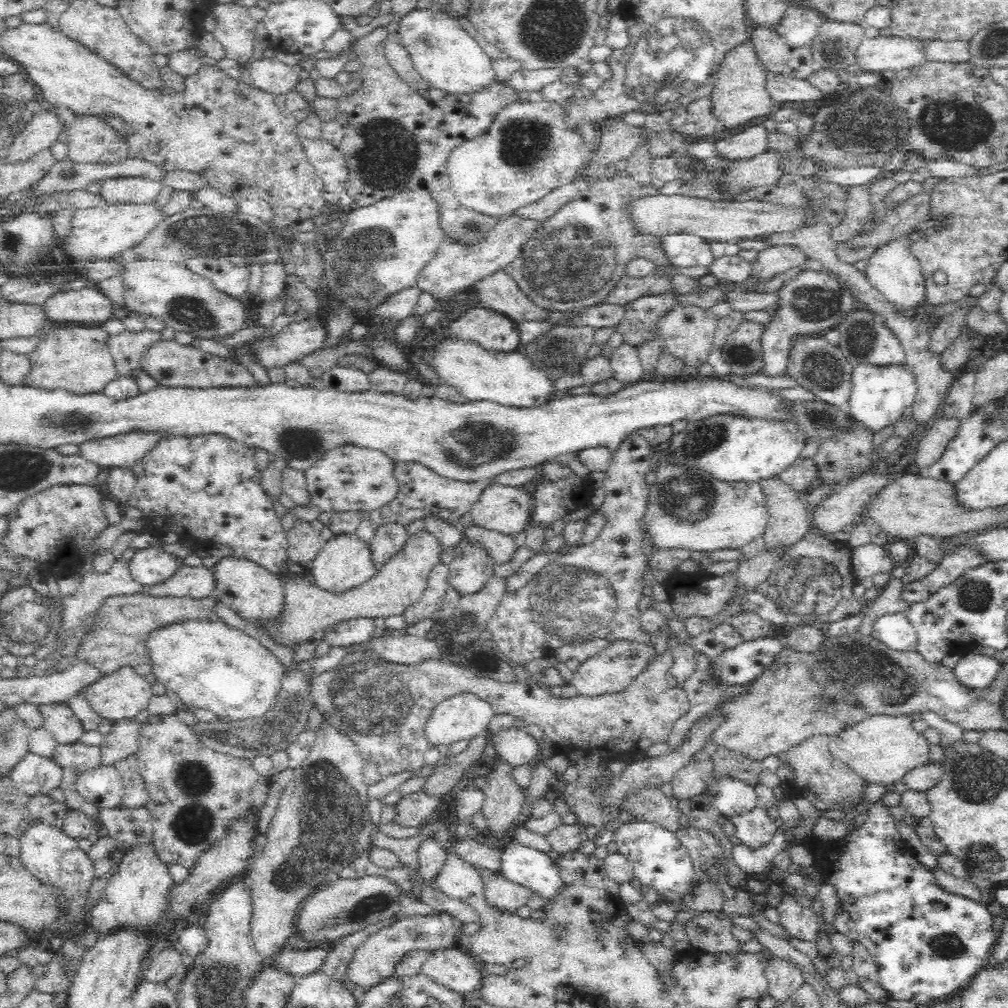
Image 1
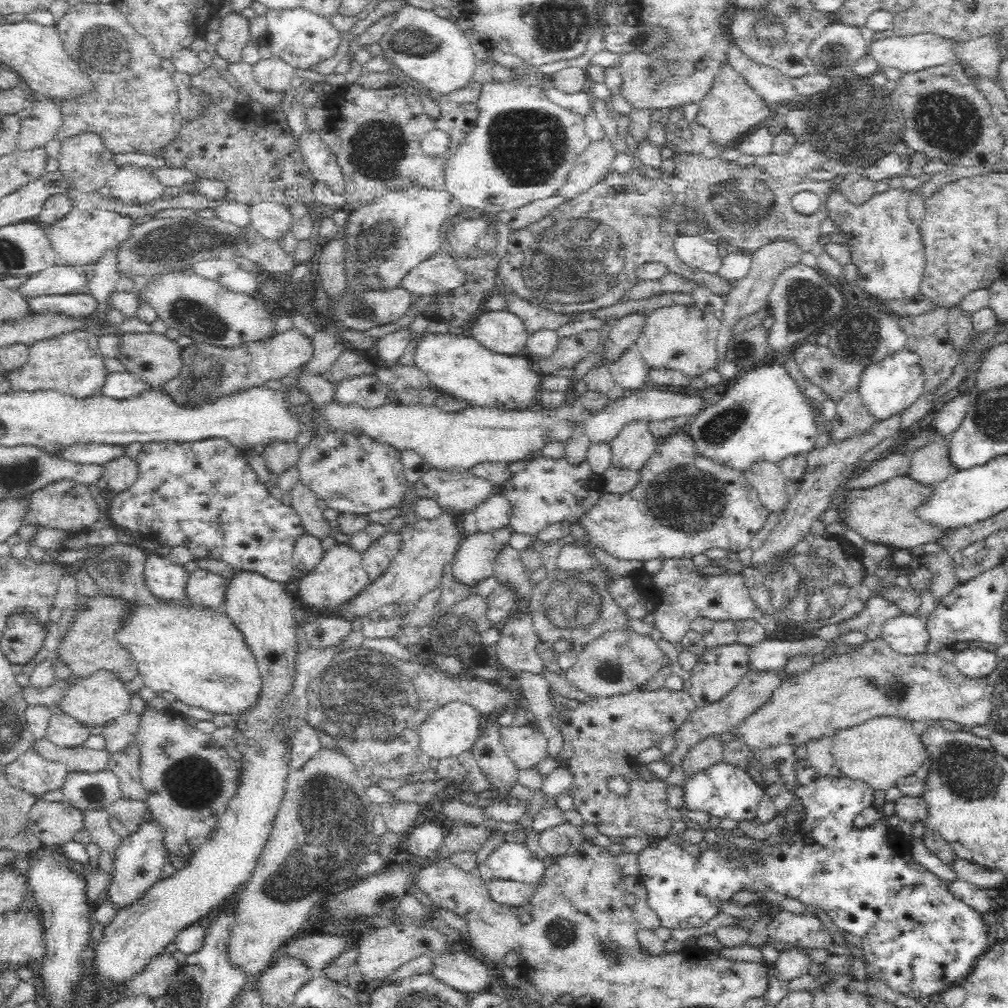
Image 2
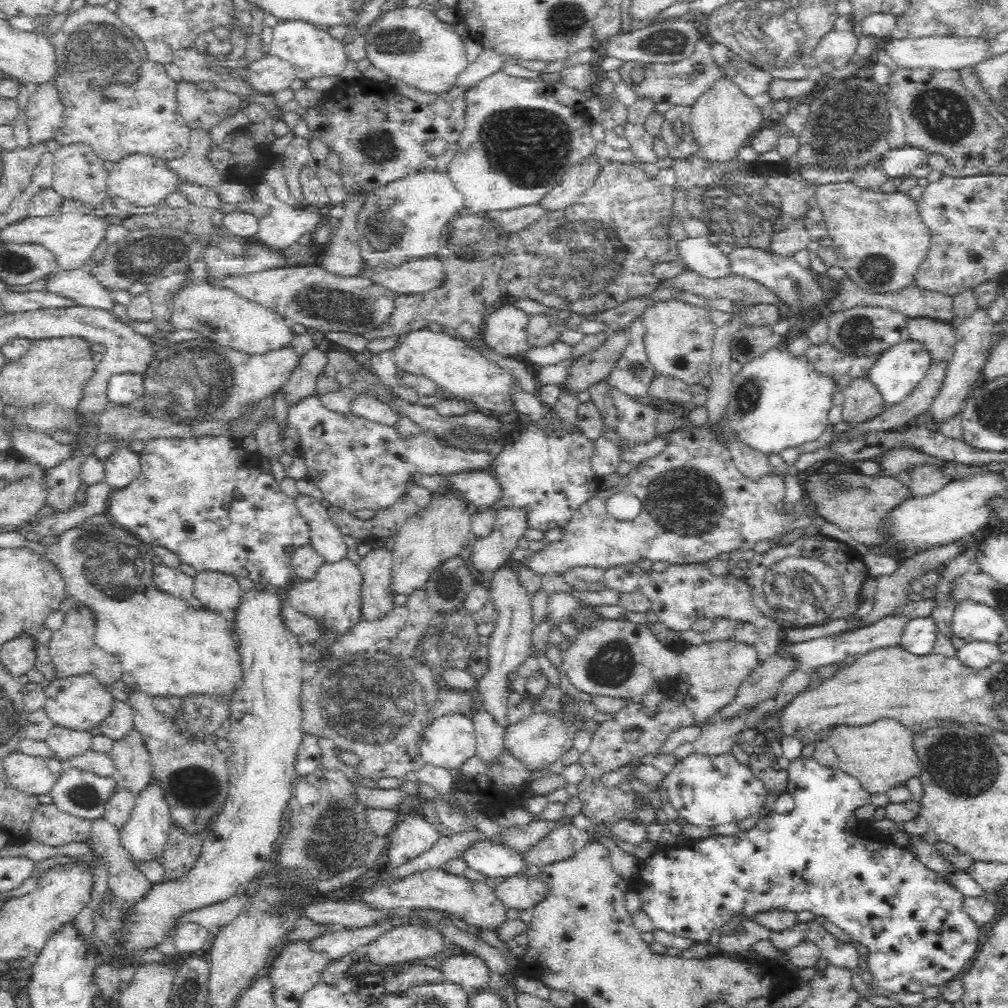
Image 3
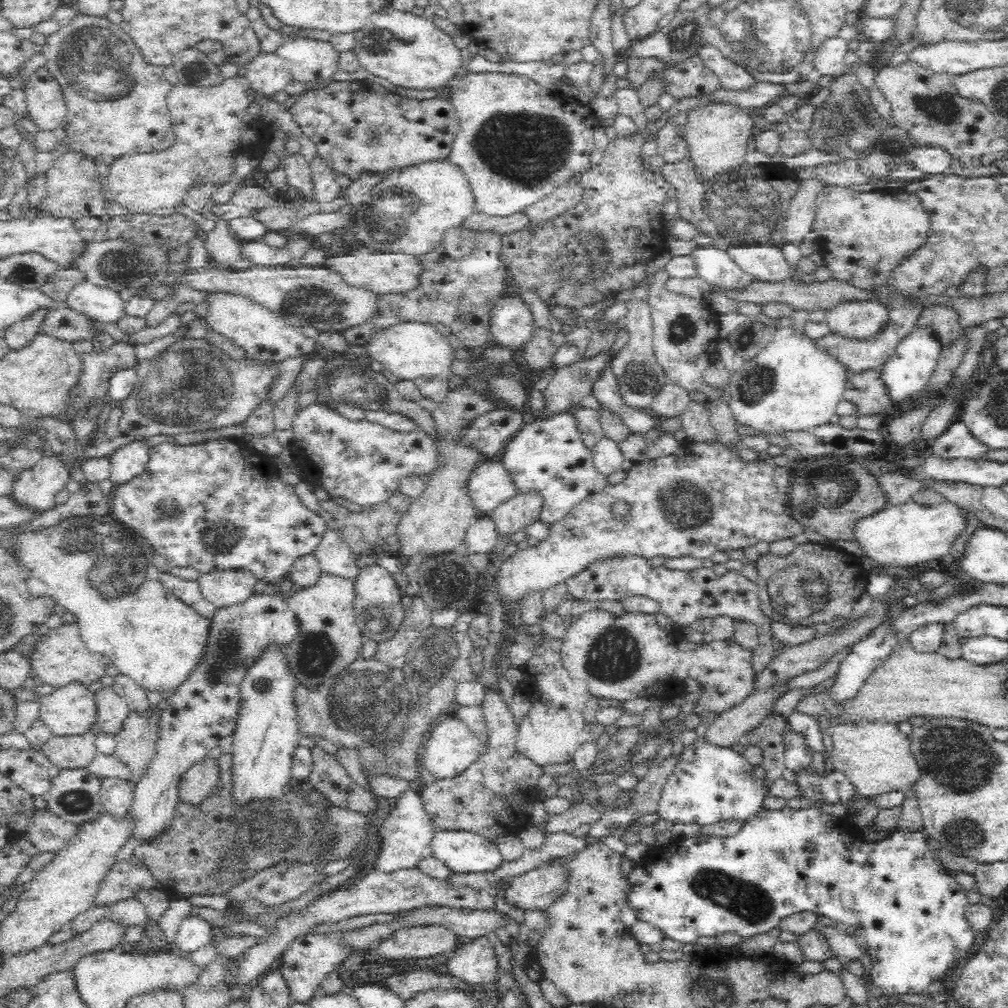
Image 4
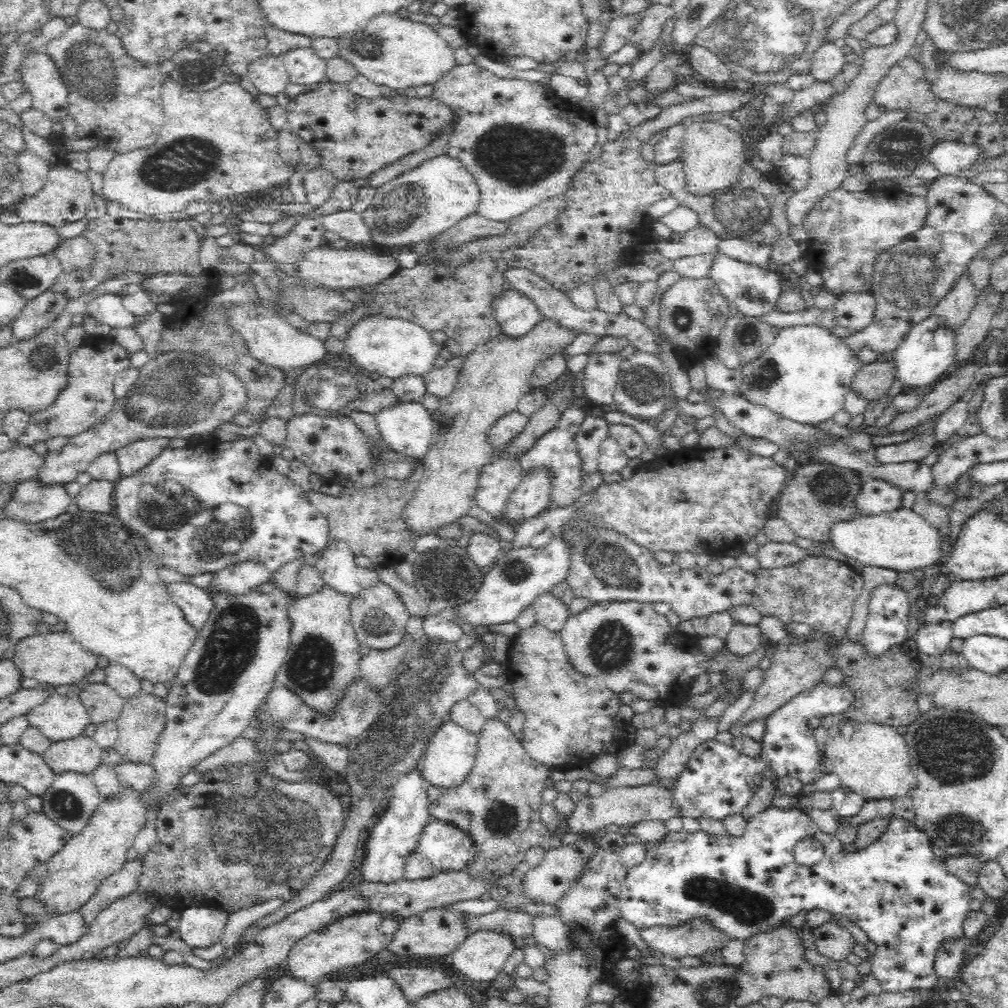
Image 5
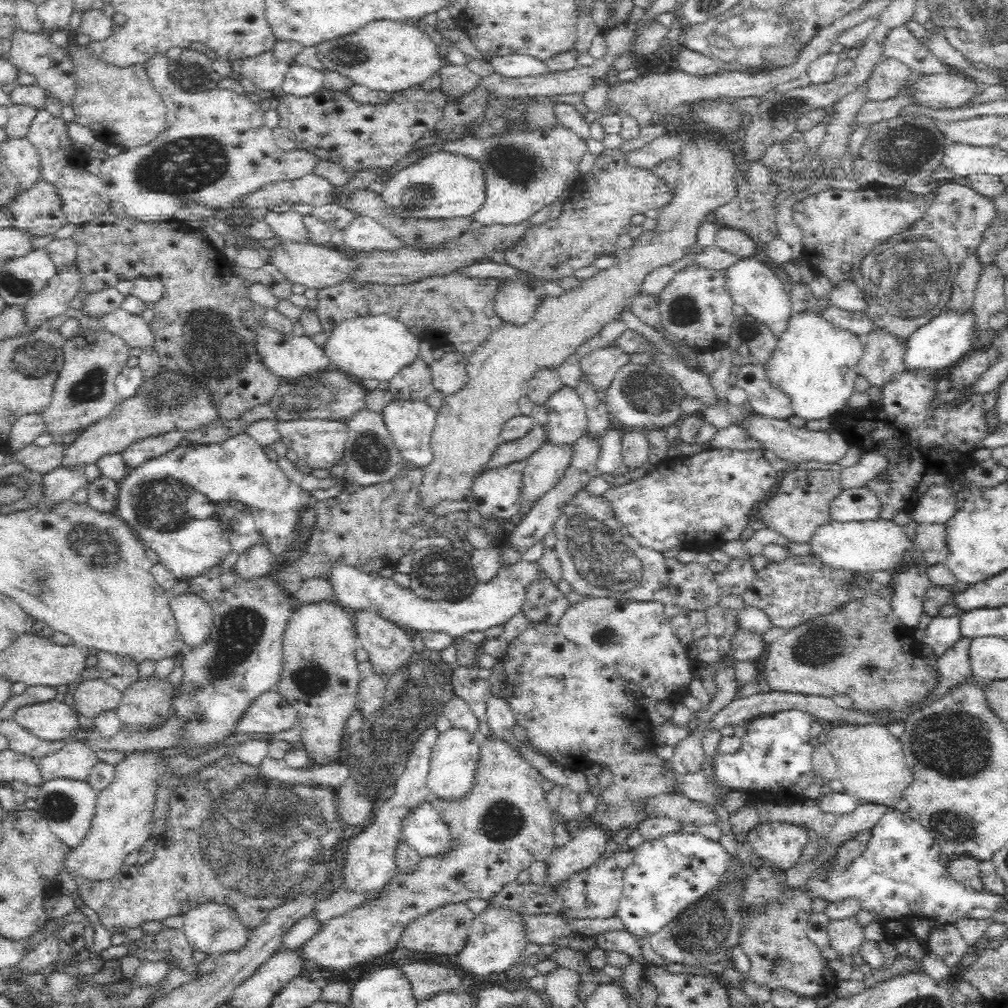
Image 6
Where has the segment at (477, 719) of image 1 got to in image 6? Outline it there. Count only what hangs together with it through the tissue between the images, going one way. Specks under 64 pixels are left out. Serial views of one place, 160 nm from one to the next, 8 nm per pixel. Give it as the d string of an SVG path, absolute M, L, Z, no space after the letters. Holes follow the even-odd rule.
M451 727L444 732L438 732L428 762L427 787L432 794L428 802L433 799L454 801L460 799L472 788L474 770L480 756L479 743L479 738L470 735L466 729Z

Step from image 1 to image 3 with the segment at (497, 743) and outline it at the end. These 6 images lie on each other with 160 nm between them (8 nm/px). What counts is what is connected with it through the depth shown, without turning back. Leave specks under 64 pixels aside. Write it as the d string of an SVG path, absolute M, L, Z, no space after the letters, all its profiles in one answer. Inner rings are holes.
M539 710L519 720L516 724L507 725L502 740L503 749L520 761L529 772L541 770L546 772L548 766L561 758L563 753L573 746L573 737L582 722L566 723L556 713Z

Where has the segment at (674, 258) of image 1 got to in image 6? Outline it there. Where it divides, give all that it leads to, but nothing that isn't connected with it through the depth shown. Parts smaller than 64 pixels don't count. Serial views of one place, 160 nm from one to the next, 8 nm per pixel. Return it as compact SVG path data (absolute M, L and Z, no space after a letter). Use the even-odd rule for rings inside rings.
M754 257L739 259L721 271L723 287L734 304L742 306L746 315L756 321L768 324L776 337L780 337L789 324L793 315L790 306L790 297L784 289L786 285L774 273L771 265L764 265Z

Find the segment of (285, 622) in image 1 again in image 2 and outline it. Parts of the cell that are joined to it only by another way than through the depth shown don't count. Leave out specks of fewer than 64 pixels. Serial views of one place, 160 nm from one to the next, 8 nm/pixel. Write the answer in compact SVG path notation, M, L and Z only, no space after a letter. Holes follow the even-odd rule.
M443 512L435 521L417 521L400 530L403 538L402 546L398 554L390 561L388 568L359 591L354 598L348 602L338 604L336 608L324 608L315 610L313 606L297 599L294 600L295 627L304 628L306 624L312 624L318 618L344 618L345 620L359 620L361 617L379 615L379 610L384 604L396 607L398 617L403 618L410 613L418 602L432 588L439 586L442 570L450 563L459 542L462 540L463 532L460 529L458 518Z

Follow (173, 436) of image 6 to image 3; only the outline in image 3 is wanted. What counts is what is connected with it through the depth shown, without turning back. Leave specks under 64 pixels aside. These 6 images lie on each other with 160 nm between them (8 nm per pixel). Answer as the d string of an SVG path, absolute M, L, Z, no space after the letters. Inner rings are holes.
M126 447L112 453L103 460L105 481L112 490L127 487L140 477L141 463L138 454Z

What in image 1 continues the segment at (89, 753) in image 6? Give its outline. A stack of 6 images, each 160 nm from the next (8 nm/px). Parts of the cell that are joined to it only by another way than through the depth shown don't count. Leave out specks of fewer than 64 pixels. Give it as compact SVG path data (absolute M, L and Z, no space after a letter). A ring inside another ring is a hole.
M66 702L36 704L42 715L43 727L48 729L59 743L72 743L84 731L80 720L74 715Z

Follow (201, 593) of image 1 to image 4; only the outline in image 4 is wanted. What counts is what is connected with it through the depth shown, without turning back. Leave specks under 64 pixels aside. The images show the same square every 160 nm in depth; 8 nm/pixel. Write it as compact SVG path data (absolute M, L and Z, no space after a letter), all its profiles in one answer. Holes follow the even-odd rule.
M228 569L200 574L200 592L216 610L242 604L253 593L256 577L248 572Z

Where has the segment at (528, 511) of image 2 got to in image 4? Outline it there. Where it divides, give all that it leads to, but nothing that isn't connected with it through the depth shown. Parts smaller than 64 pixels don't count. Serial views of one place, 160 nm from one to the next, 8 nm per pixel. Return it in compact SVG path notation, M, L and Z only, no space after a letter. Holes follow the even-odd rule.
M569 410L549 416L537 414L537 419L534 422L524 423L504 447L501 464L514 484L514 494L523 495L536 492L542 495L542 510L540 510L537 520L549 528L568 516L574 506L586 500L591 494L600 492L604 486L609 484L608 478L596 471L591 448L584 444L581 432L577 427L577 420L572 411Z

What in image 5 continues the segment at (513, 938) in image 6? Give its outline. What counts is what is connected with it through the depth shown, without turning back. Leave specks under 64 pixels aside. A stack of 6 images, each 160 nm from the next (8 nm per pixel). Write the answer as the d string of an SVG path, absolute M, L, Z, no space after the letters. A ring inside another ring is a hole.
M488 931L475 932L469 935L460 944L458 949L452 952L452 964L460 974L474 982L490 982L496 976L503 976L502 967L515 949L510 937Z

